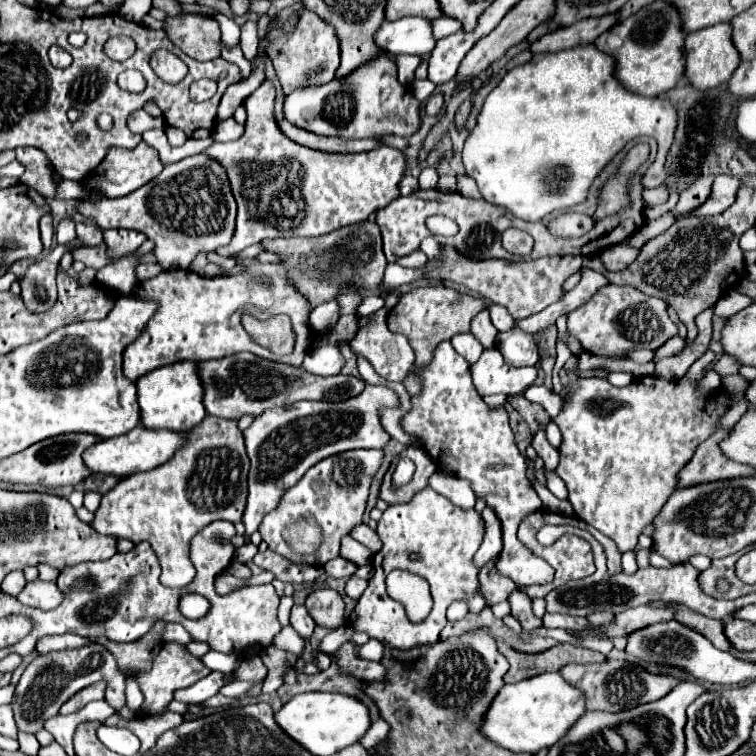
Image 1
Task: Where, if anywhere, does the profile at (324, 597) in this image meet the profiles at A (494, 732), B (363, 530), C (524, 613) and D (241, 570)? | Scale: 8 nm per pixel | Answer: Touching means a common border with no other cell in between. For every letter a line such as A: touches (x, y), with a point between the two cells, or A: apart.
A: apart
B: apart
C: apart
D: apart

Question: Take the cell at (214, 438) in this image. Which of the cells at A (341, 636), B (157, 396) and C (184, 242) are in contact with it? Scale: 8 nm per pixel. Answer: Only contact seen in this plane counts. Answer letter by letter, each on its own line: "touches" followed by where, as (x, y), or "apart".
A: apart
B: touches (198, 423)
C: apart

